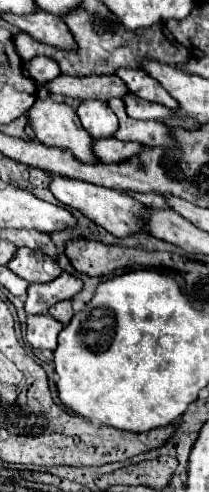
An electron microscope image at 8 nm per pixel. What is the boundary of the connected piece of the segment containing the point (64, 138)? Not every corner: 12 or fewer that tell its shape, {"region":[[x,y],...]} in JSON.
{"region":[[54,97],[36,101],[30,125],[48,147],[98,163],[94,139],[72,107]]}

